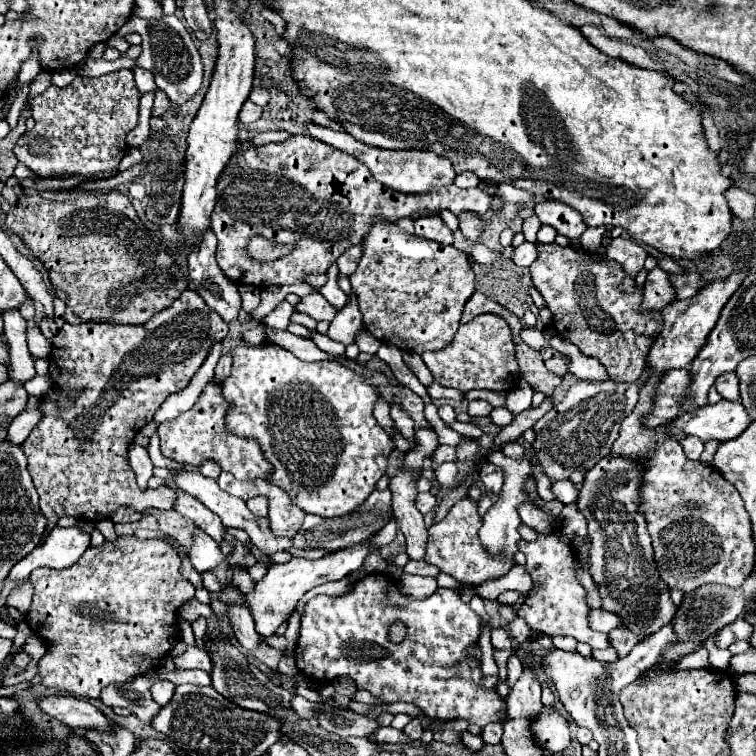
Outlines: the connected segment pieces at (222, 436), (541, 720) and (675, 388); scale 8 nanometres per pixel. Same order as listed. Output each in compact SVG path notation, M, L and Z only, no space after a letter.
M208 382L202 394L198 396L196 404L180 414L174 420L162 422L158 426L158 436L160 436L160 450L166 458L172 458L180 464L190 464L190 466L202 466L206 460L216 462L224 472L232 474L238 480L268 480L266 476L272 474L272 464L264 458L260 446L256 440L250 438L240 438L234 436L226 428L226 414L228 414L228 402L222 394L222 384L216 386L216 382Z
M544 708L542 714L532 722L532 732L544 750L562 754L570 746L568 722L556 712L556 708Z
M668 370L668 374L664 374L656 386L652 398L652 412L648 410L644 426L656 428L674 418L680 410L682 396L688 394L688 382L690 382L688 370Z

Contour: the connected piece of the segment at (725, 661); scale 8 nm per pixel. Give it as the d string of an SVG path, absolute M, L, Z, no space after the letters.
M708 638L704 646L706 646L709 652L709 664L711 668L717 671L726 671L732 657L732 653L728 649L718 648L714 644L714 638Z

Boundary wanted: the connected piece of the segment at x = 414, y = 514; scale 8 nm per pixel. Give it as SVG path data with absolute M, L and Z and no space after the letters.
M400 464L398 472L390 478L390 486L388 486L390 492L392 492L392 512L394 512L394 516L400 524L400 530L406 536L406 554L412 560L422 560L424 558L424 548L426 548L426 542L428 542L428 530L426 530L426 524L424 524L424 518L414 506L414 498L418 494L416 482L418 482L420 476L422 476L422 470L420 470L420 474L414 474L406 464Z

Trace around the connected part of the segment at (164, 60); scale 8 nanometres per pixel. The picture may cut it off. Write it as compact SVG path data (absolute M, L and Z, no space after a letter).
M164 14L162 18L152 18L152 20L130 16L128 22L120 28L120 32L124 34L138 32L142 36L140 44L142 54L136 58L136 66L150 70L154 74L156 86L168 96L174 110L178 110L186 100L190 100L198 92L202 84L202 60L186 26L174 14L172 16Z

